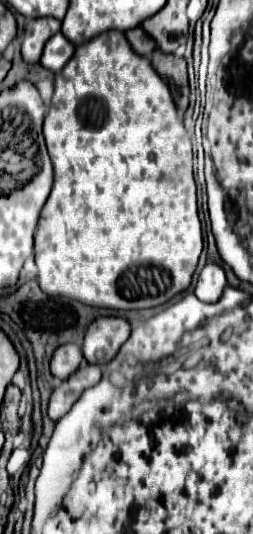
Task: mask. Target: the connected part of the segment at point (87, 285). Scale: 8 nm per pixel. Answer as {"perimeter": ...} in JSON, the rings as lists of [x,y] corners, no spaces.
{"perimeter":[[[105,31],[95,39],[79,45],[67,67],[55,75],[55,95],[43,125],[45,143],[53,161],[54,180],[51,195],[39,215],[39,229],[35,233],[35,263],[39,267],[39,285],[47,295],[65,295],[85,305],[105,309],[147,309],[173,299],[177,293],[191,285],[197,261],[203,249],[201,223],[197,208],[197,185],[193,179],[193,153],[191,139],[177,115],[167,83],[157,75],[147,57],[137,55],[121,31]]]}

